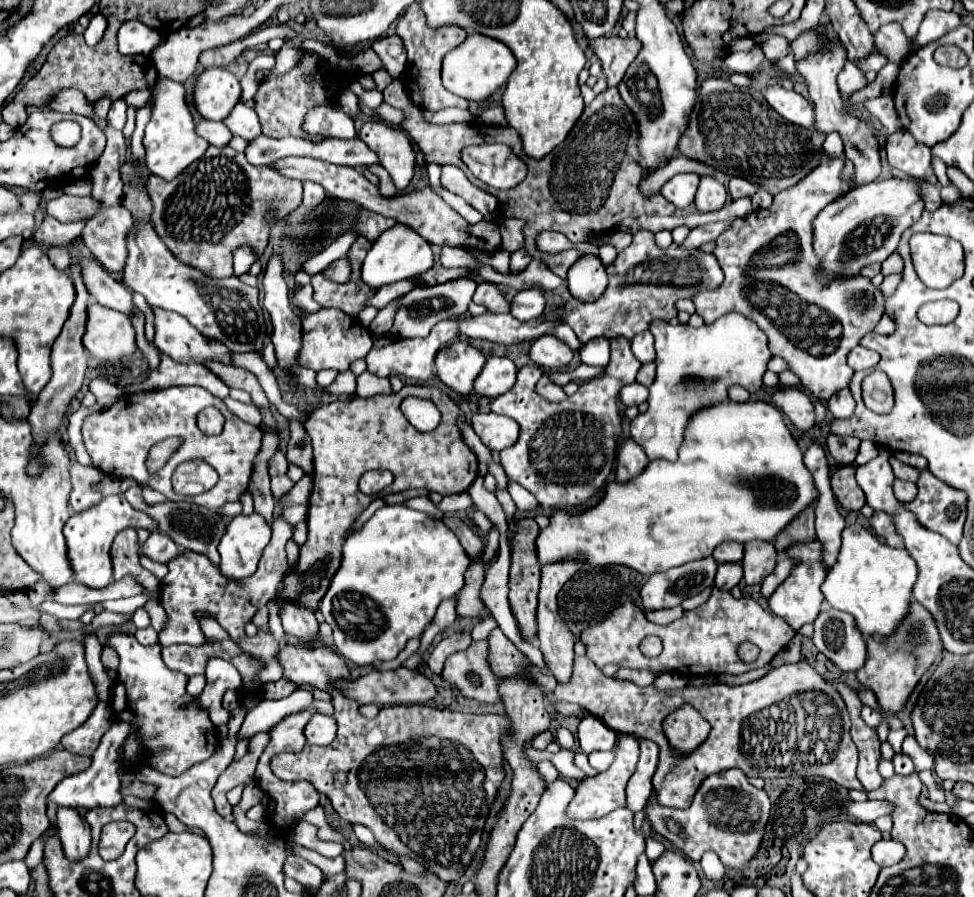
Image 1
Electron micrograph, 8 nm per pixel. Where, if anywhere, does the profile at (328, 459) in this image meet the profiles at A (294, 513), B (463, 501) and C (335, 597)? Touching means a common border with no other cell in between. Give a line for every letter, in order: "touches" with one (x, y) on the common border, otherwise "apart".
A: touches (307, 512)
B: touches (455, 493)
C: touches (334, 572)

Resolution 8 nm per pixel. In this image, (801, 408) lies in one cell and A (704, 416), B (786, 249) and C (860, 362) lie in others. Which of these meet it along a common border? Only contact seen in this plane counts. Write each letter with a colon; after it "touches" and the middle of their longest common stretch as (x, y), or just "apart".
A: touches (777, 408)
B: touches (807, 392)
C: apart

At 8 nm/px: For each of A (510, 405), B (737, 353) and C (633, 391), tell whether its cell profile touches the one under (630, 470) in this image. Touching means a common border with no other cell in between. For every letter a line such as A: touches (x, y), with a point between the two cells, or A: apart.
A: touches (615, 453)
B: touches (641, 448)
C: apart

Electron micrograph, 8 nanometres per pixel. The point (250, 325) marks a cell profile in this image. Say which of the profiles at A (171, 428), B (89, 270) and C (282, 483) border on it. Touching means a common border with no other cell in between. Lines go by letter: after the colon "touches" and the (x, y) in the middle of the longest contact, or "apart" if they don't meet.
A: apart
B: touches (126, 285)
C: apart

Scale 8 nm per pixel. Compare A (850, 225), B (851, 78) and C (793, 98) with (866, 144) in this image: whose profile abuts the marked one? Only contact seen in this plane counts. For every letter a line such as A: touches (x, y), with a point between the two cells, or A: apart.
A: touches (867, 183)
B: touches (837, 83)
C: touches (813, 111)

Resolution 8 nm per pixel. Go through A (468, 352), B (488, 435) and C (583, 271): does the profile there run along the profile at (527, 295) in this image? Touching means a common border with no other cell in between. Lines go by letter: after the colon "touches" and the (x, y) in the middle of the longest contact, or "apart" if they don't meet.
A: apart
B: apart
C: apart

